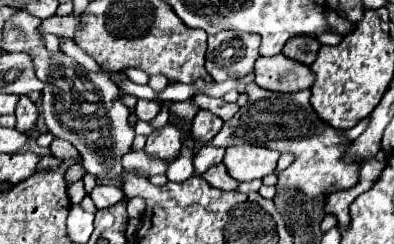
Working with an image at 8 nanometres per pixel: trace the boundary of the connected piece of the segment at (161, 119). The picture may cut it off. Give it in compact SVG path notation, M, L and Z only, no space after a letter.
M165 101L162 104L162 109L159 112L159 114L151 121L149 124L154 129L160 129L161 127L164 127L167 125L167 121L169 119L169 107L171 103L174 103L173 101Z

